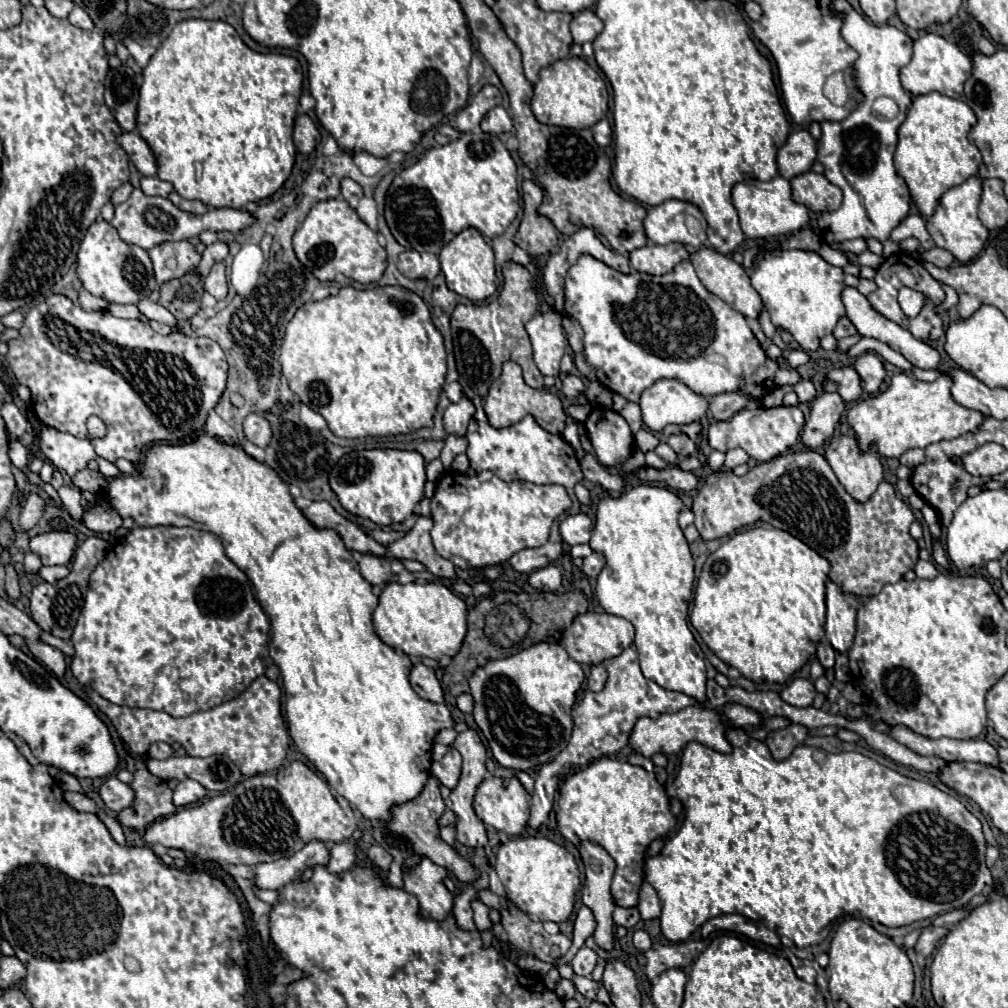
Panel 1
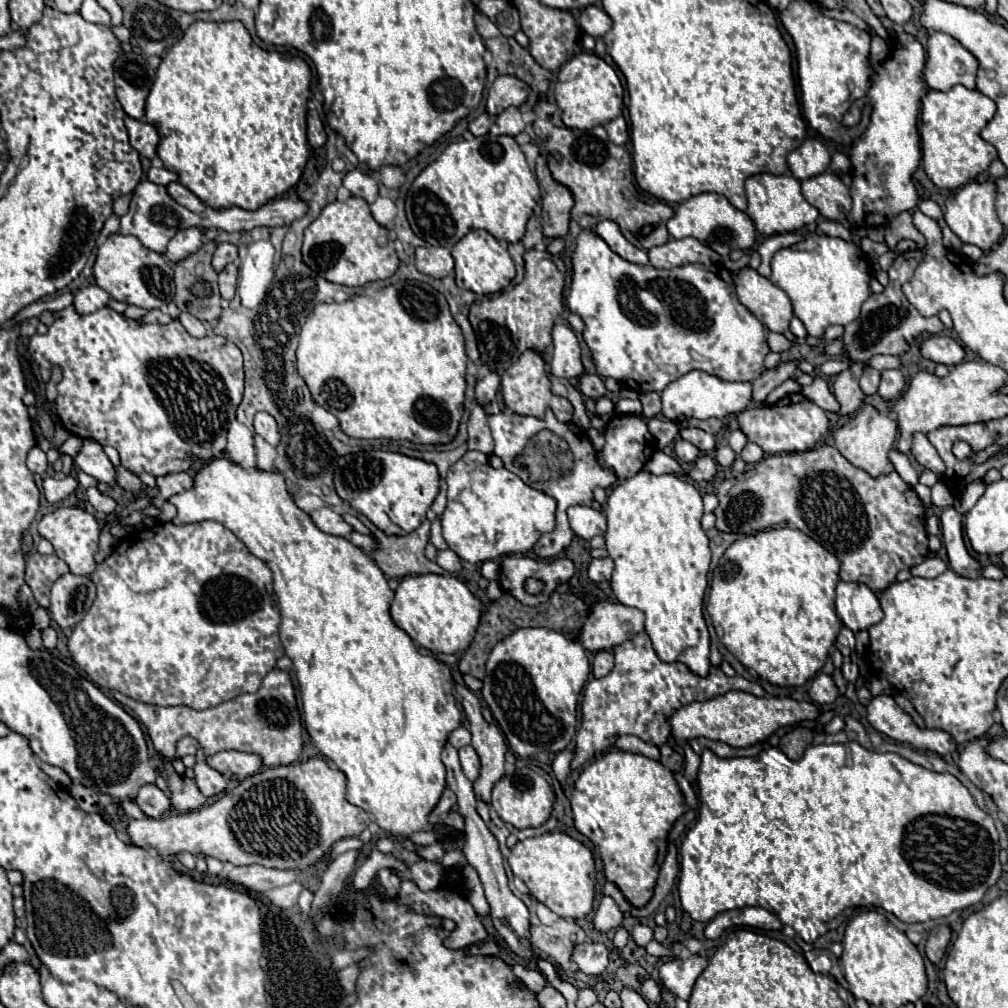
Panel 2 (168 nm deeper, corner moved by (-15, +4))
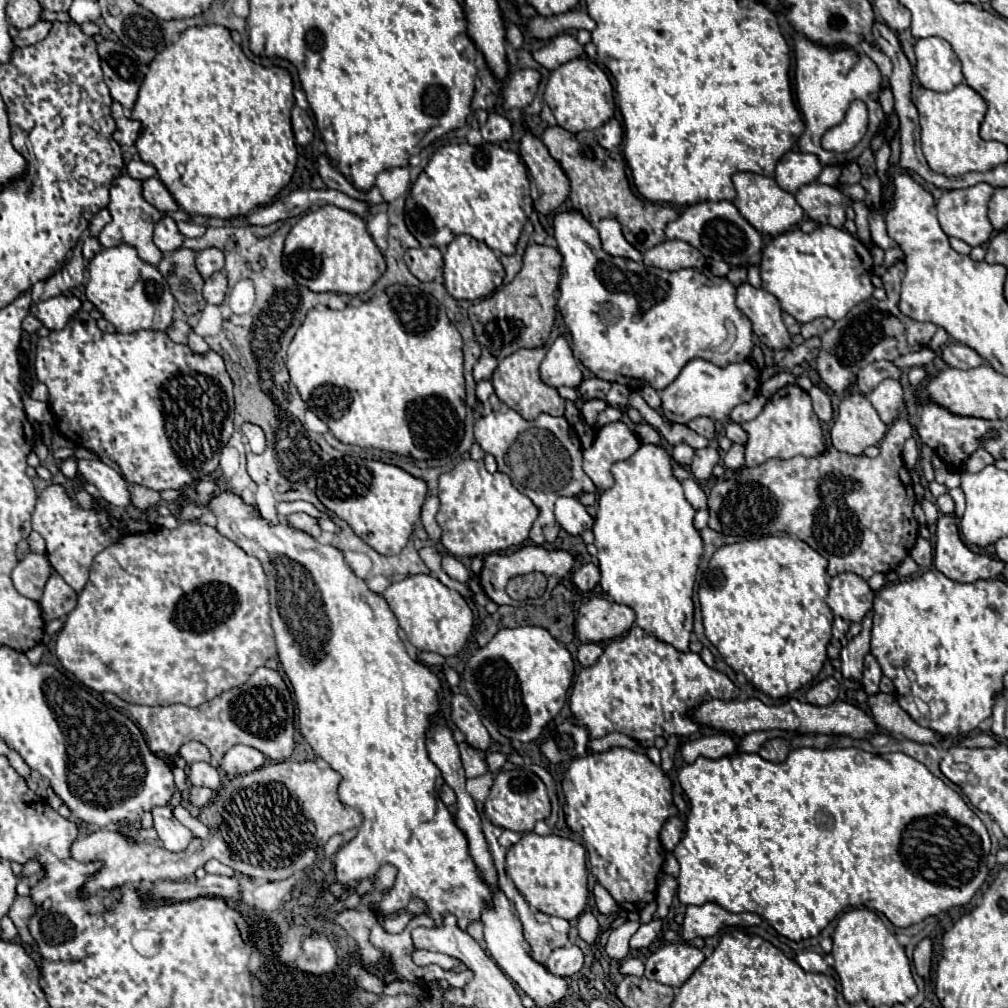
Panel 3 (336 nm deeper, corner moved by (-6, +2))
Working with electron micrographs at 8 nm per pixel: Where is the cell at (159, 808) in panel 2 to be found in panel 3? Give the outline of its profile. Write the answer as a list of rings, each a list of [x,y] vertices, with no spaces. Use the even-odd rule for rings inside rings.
[[[168,806],[154,808],[152,816],[154,816],[154,828],[156,828],[156,832],[158,832],[166,850],[182,852],[186,848],[186,844],[190,844],[196,838],[186,826],[182,826],[174,818],[174,814]]]

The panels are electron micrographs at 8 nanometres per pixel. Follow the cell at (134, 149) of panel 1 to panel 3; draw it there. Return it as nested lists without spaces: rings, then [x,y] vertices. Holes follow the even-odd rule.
[[[112,102],[112,118],[116,122],[116,130],[114,130],[114,140],[120,144],[120,146],[134,146],[138,134],[140,134],[140,122],[138,120],[132,120],[126,116],[122,104],[118,102]]]

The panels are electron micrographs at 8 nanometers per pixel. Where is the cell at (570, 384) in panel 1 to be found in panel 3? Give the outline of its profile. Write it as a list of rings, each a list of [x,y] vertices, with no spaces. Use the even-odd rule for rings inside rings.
[[[592,376],[592,378],[586,378],[586,380],[580,384],[578,392],[580,392],[582,398],[586,398],[586,400],[590,400],[590,398],[606,398],[610,386],[612,386],[610,382]]]

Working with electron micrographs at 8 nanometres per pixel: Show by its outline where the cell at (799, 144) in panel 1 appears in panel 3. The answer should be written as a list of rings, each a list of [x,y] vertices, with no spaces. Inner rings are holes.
[[[790,150],[780,158],[780,162],[776,166],[774,180],[786,192],[796,194],[796,190],[800,186],[814,182],[820,172],[822,172],[822,164],[814,154],[804,154],[800,150]]]

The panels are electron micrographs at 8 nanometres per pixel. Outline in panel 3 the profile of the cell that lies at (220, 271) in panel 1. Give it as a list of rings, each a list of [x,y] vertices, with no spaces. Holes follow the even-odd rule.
[[[220,272],[212,274],[204,284],[204,300],[206,300],[206,304],[222,304],[224,296],[226,296],[226,290],[228,290],[226,276],[220,274]]]

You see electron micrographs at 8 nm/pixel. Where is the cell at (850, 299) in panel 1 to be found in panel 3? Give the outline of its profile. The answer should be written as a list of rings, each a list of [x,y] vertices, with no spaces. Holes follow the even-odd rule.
[[[948,344],[942,348],[942,358],[948,366],[954,368],[974,368],[986,364],[986,360],[966,344]]]

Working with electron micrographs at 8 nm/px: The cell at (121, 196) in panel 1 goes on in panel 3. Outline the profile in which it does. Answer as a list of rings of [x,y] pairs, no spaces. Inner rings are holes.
[[[100,210],[100,212],[90,220],[90,226],[88,226],[90,236],[98,236],[100,230],[102,230],[108,222],[110,222],[110,214],[108,214],[108,210]]]

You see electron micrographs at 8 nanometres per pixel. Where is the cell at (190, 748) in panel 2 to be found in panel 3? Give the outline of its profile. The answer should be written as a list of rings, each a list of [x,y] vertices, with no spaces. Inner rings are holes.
[[[188,742],[180,748],[180,756],[190,764],[190,762],[198,762],[198,760],[210,760],[210,750],[200,744],[200,742]]]

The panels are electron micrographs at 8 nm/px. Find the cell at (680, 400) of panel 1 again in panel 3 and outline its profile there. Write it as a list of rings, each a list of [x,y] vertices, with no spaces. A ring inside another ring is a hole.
[[[694,358],[682,368],[678,378],[662,390],[664,416],[670,422],[680,424],[686,424],[698,416],[708,416],[712,420],[726,420],[734,406],[752,400],[760,392],[758,374],[760,370],[756,370],[750,362],[732,362],[726,366],[718,366],[714,362]]]

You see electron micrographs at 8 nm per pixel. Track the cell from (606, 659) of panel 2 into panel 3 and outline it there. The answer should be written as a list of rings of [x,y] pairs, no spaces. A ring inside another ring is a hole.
[[[588,642],[588,644],[580,644],[576,658],[586,668],[586,666],[592,666],[598,660],[600,654],[602,654],[602,646],[594,644],[594,642]]]

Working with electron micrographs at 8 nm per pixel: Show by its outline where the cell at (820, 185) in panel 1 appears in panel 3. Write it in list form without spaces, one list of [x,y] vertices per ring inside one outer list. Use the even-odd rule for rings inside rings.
[[[820,182],[806,184],[796,192],[796,202],[810,220],[844,228],[846,198],[836,186],[826,186]]]

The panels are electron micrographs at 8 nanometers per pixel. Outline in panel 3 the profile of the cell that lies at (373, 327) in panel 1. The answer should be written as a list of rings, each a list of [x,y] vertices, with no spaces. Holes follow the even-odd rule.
[[[400,284],[386,288],[362,306],[346,306],[349,300],[356,300],[350,295],[333,292],[316,294],[328,294],[328,304],[310,308],[288,346],[286,362],[290,378],[308,410],[314,412],[344,444],[378,448],[418,460],[446,458],[454,454],[464,436],[466,388],[462,336],[448,320],[446,308],[432,294],[426,294],[416,286]]]

